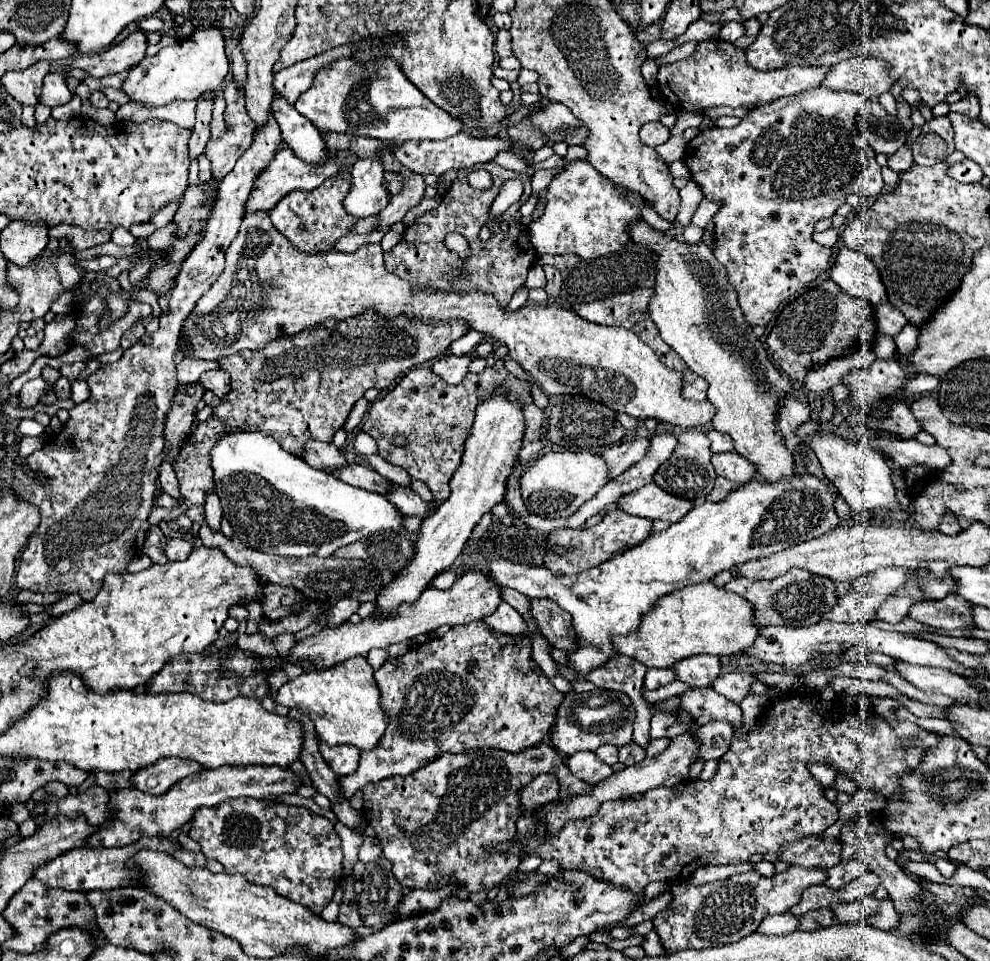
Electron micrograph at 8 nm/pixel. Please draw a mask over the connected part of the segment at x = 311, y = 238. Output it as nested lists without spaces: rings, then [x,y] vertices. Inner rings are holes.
[[[327,178],[321,186],[311,192],[291,192],[287,200],[281,200],[271,212],[271,222],[279,232],[283,232],[301,252],[325,252],[331,250],[335,240],[349,234],[351,226],[357,222],[353,216],[343,212],[341,200],[349,192],[349,182],[343,178]]]

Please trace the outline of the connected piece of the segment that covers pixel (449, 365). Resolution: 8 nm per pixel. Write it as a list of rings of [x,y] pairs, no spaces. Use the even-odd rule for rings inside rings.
[[[445,354],[441,358],[437,358],[431,364],[431,370],[445,380],[447,384],[459,384],[463,380],[463,376],[467,374],[467,366],[469,366],[471,358],[469,356],[455,356],[455,354]]]

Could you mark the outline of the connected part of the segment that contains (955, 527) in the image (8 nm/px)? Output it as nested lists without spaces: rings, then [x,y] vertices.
[[[947,512],[947,514],[943,516],[943,520],[941,520],[941,524],[939,524],[939,532],[949,534],[949,536],[961,532],[961,526],[959,526],[959,522],[955,520],[955,516],[953,516],[951,512]]]

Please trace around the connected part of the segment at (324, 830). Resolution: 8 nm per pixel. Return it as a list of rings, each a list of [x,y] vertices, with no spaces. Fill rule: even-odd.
[[[235,798],[227,800],[215,808],[199,808],[193,814],[189,836],[199,842],[201,852],[207,858],[219,860],[225,866],[227,874],[241,874],[253,884],[269,886],[277,894],[303,904],[313,914],[321,914],[321,910],[331,902],[337,884],[343,878],[343,852],[341,840],[333,828],[333,824],[325,818],[313,818],[299,806],[287,806],[277,800],[255,800],[255,798]]]

